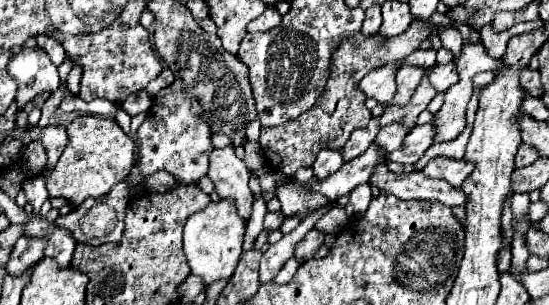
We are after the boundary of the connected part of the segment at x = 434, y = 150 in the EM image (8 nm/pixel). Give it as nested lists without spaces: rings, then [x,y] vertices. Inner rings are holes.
[[[466,118],[468,120],[468,128],[464,128],[464,132],[454,140],[454,142],[438,142],[438,144],[432,144],[426,152],[426,156],[422,156],[420,162],[416,162],[416,170],[422,170],[426,166],[426,162],[430,162],[432,158],[438,158],[438,156],[446,156],[446,158],[452,158],[452,160],[462,160],[464,158],[464,148],[468,144],[468,138],[470,138],[470,132],[472,132],[472,124],[474,124],[474,118]]]

